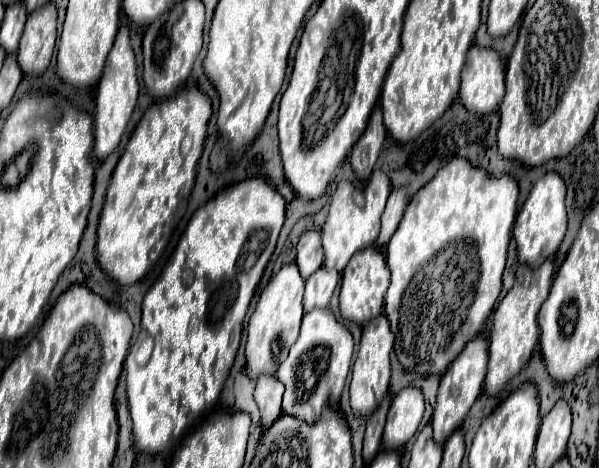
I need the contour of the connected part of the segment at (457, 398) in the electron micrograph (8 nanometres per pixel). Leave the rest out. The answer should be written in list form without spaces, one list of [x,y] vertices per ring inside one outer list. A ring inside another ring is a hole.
[[[476,335],[472,341],[466,343],[464,351],[448,365],[448,371],[442,375],[440,389],[438,389],[438,401],[432,415],[432,427],[434,427],[434,439],[438,443],[444,443],[452,431],[456,431],[464,417],[468,415],[470,407],[474,405],[476,397],[482,391],[482,383],[486,377],[486,365],[488,365],[488,341],[482,335]]]

